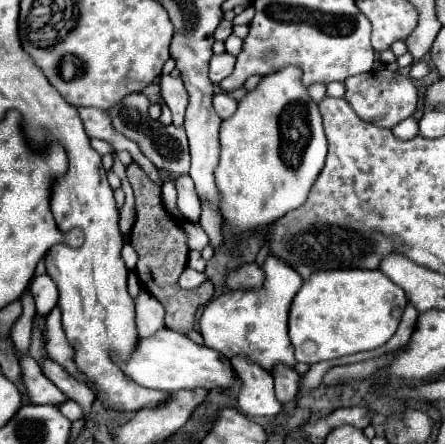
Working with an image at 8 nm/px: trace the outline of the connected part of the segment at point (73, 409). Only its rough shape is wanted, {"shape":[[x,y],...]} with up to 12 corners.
{"shape":[[75,401],[59,405],[63,415],[71,421],[85,417]]}

